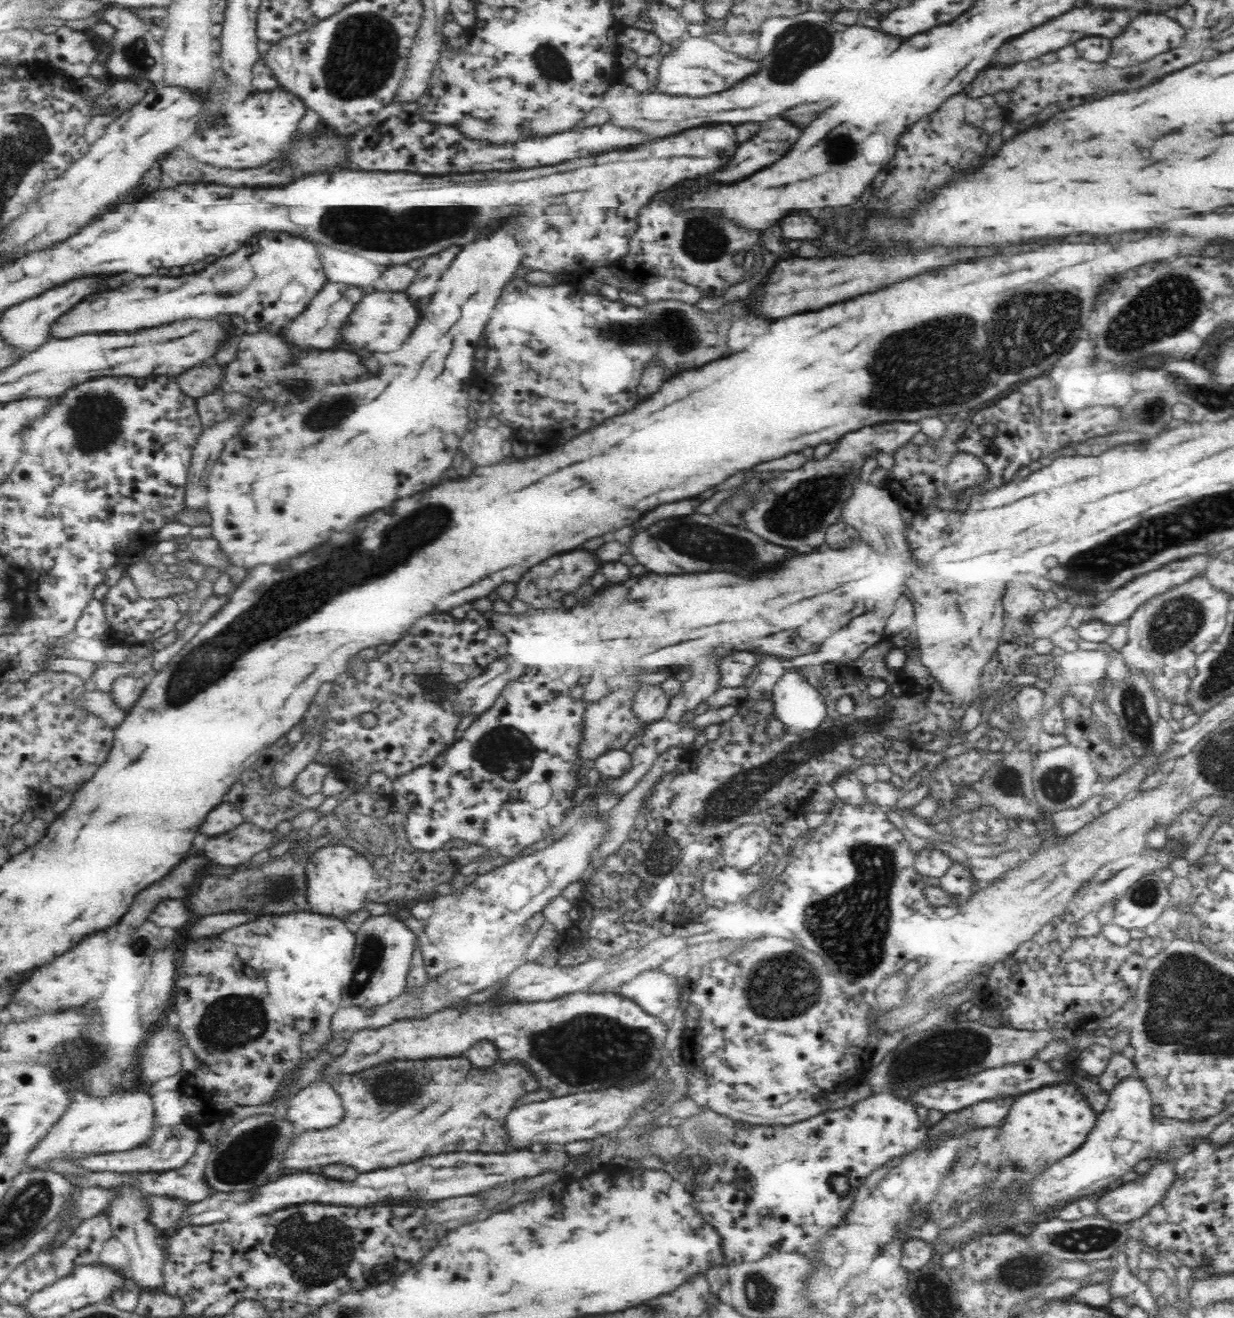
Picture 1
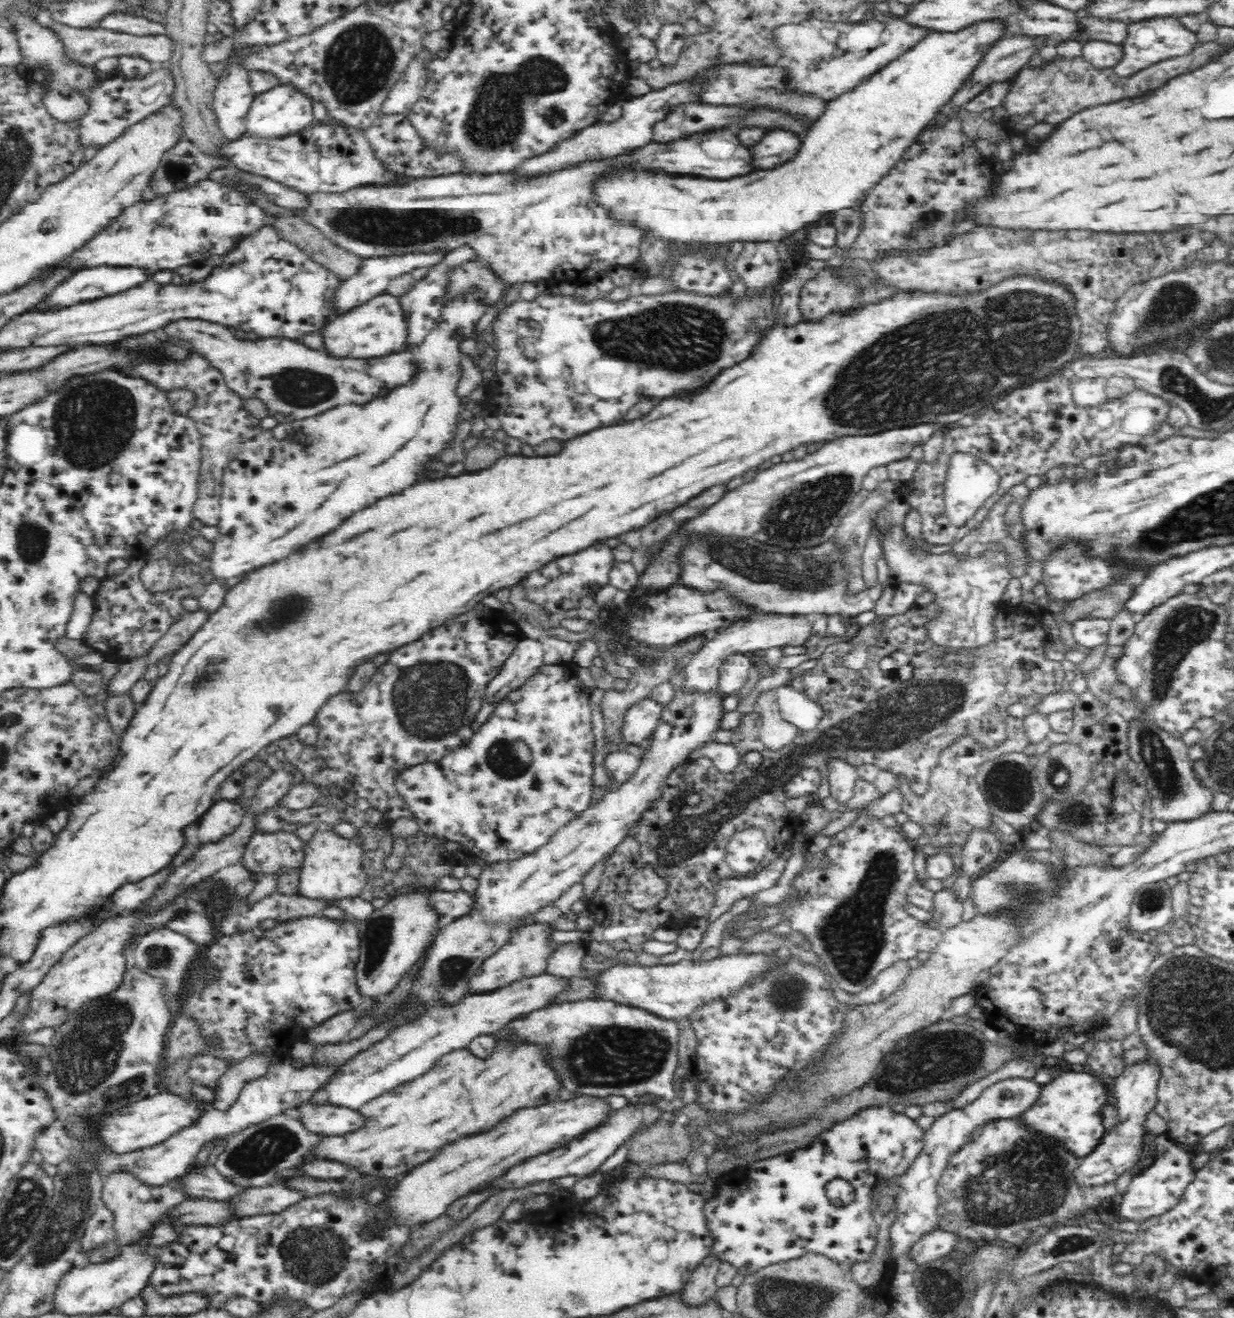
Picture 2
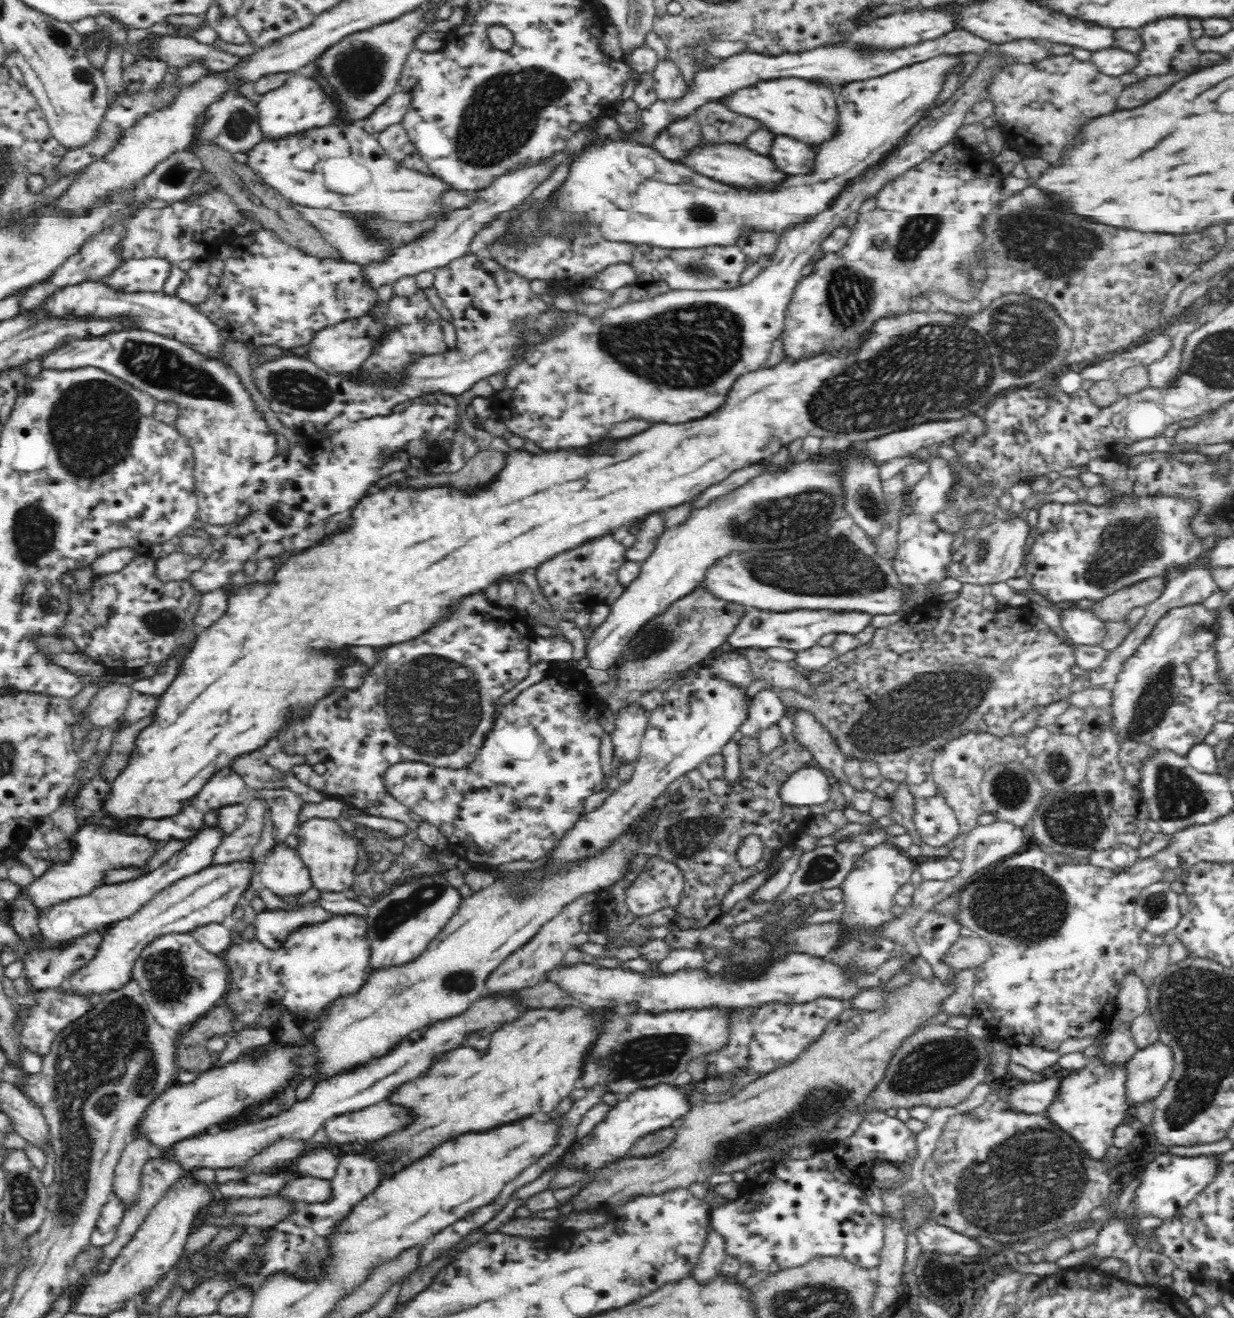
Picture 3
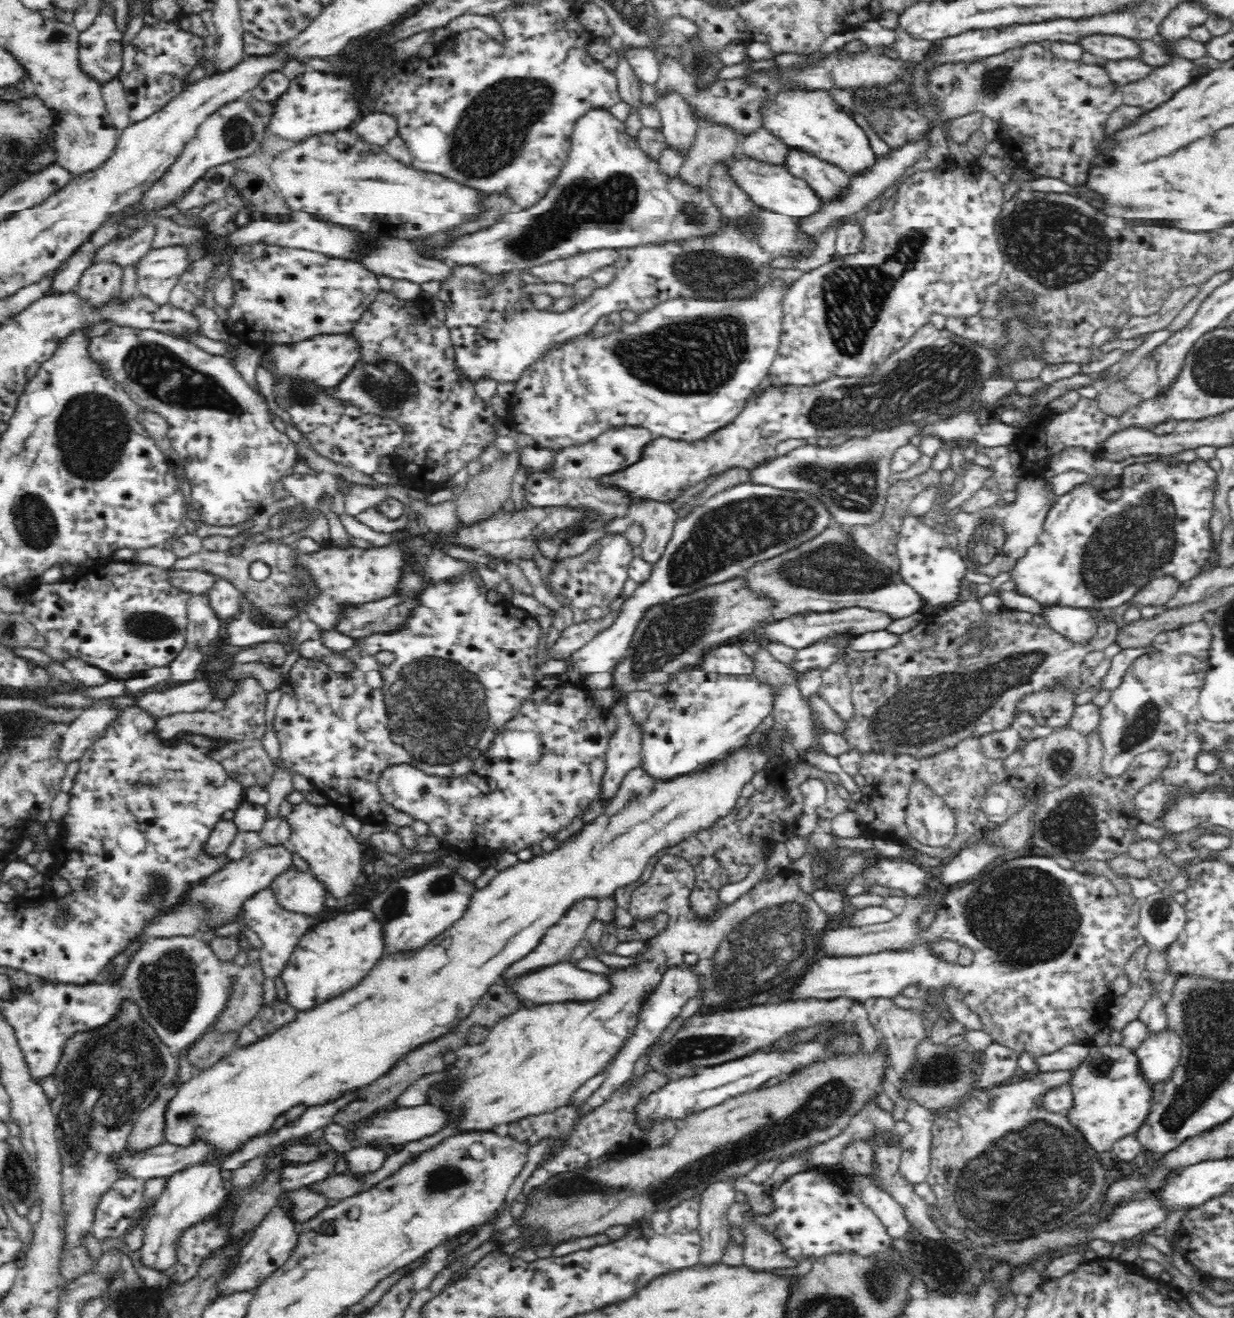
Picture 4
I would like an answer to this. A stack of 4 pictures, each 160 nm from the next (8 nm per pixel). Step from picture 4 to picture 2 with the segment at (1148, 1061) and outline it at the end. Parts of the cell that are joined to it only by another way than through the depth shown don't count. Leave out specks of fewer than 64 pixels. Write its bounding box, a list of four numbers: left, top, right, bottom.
[1071,1060,1160,1190]

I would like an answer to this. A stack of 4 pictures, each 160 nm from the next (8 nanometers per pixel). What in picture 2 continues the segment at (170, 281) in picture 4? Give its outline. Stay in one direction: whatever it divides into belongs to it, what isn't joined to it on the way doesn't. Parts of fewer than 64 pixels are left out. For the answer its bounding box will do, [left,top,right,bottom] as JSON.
[31,266,150,312]

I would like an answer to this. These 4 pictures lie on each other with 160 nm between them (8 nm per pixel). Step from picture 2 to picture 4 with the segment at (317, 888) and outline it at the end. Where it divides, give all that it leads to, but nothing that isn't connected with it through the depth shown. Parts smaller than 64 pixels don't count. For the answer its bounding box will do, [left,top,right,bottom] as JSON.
[287,802,365,898]

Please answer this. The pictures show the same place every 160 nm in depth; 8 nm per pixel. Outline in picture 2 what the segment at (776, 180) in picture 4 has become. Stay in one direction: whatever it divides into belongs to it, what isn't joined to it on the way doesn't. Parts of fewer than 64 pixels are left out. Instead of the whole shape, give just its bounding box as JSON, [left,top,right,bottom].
[290,126,756,290]

